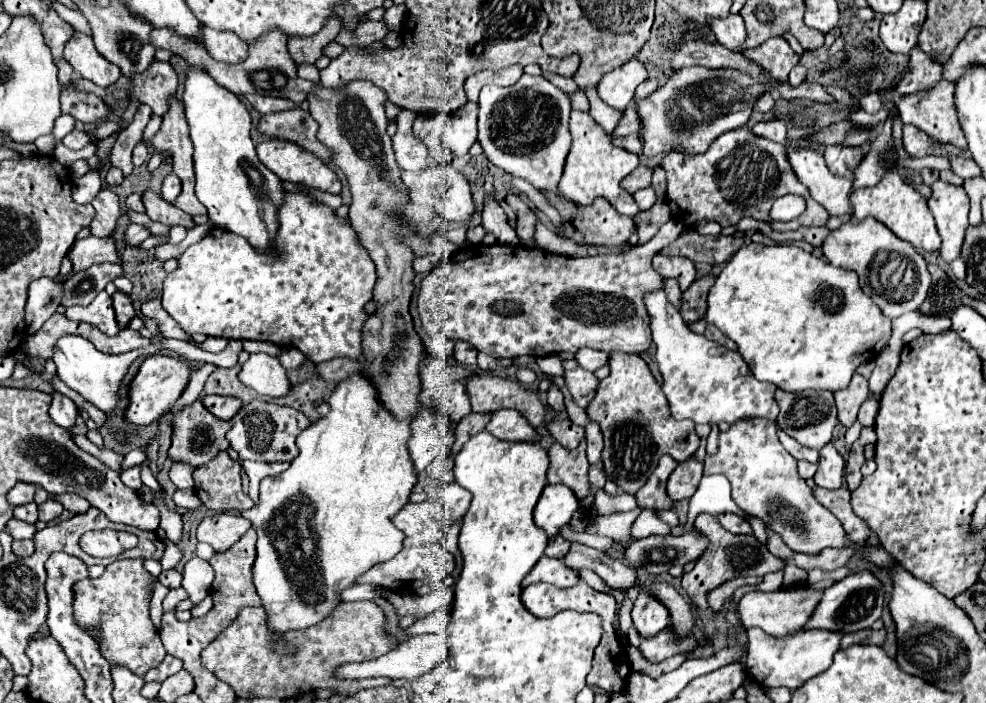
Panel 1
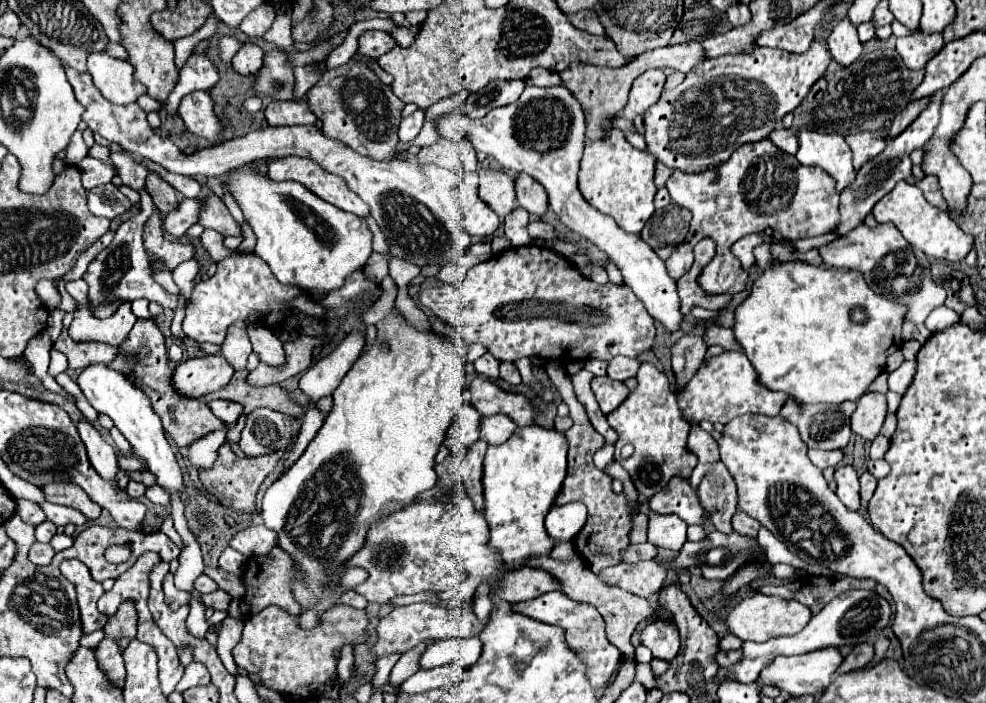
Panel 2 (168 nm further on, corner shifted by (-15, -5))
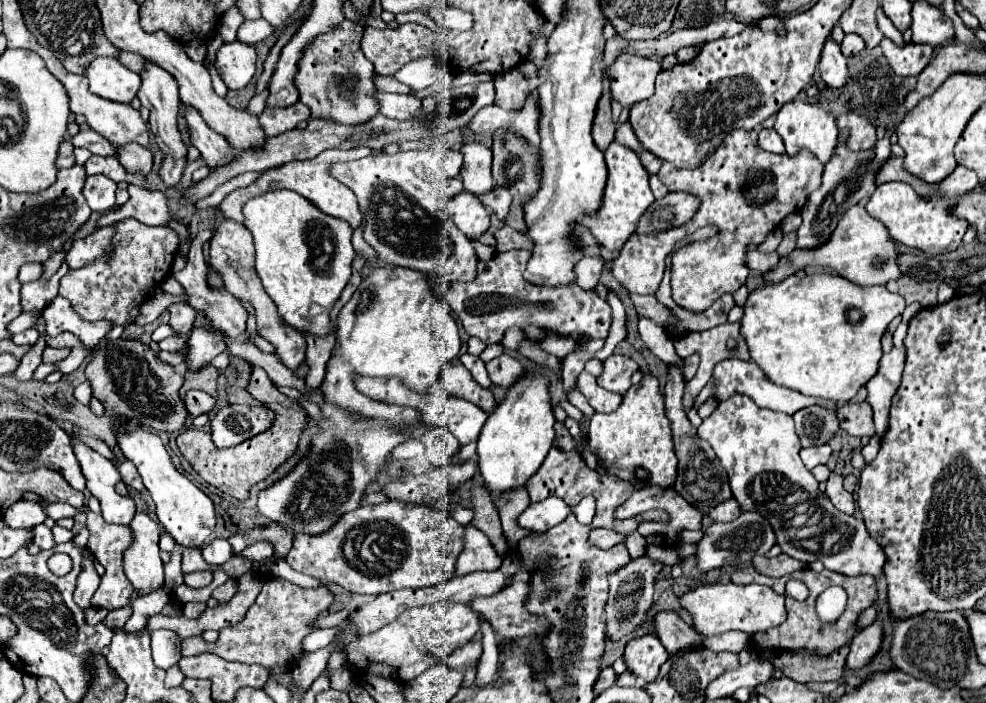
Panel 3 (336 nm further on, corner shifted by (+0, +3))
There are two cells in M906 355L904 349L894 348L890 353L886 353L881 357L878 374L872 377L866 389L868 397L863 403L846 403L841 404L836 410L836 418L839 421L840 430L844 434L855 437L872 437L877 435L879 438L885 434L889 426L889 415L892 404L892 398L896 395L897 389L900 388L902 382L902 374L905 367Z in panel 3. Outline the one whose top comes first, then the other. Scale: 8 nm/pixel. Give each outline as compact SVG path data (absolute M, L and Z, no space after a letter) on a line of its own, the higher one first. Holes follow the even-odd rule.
M894 348L890 353L884 354L878 374L865 385L868 389L865 401L872 407L875 435L879 438L882 438L889 426L892 398L902 382L906 355L905 350L901 348Z
M867 401L841 404L836 410L836 418L844 434L860 438L871 438L875 434L872 407Z

